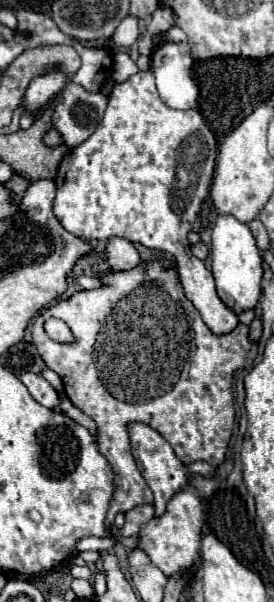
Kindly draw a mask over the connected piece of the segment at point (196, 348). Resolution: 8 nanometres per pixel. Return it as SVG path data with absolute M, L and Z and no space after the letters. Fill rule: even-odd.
M146 269L138 277L142 279L134 283L132 295L132 271L112 271L104 277L108 287L94 291L78 291L70 299L60 301L54 307L48 307L34 319L32 325L32 341L46 367L50 367L62 377L68 399L98 423L98 449L110 461L116 473L116 491L106 515L108 527L112 527L116 513L126 513L132 507L153 503L153 493L130 453L128 425L146 423L154 427L168 443L172 443L174 451L186 465L190 465L192 461L206 461L214 467L220 465L226 455L226 447L234 425L234 371L252 365L258 355L258 343L250 341L248 325L238 323L230 331L230 335L214 335L206 327L196 307L182 293L182 285L174 269ZM136 287L142 289L142 295L136 295ZM140 305L160 307L160 311L154 311L156 315L146 315L146 311L140 311ZM50 317L58 317L68 323L74 335L72 343L58 343L46 335L44 323Z

